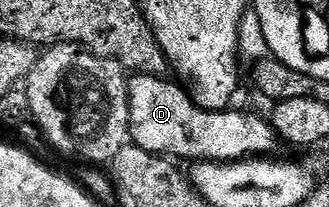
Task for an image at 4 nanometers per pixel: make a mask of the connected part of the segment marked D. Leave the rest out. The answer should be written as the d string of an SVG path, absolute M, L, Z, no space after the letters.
M137 73L128 83L128 128L131 141L138 148L176 160L192 158L205 162L235 162L267 155L278 146L275 132L263 117L203 110L193 102L191 93L183 85L175 86L168 80L164 76Z

